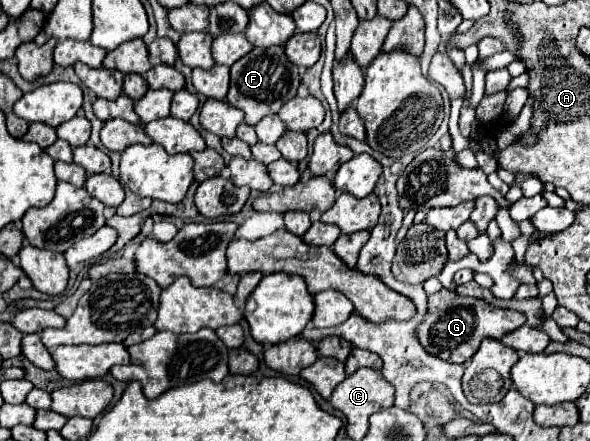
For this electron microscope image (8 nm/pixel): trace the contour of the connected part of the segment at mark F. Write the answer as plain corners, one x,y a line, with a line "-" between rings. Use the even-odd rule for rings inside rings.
254,47
250,55
242,57
234,67
230,69
230,91
228,91
228,103
242,109
246,113
244,121
248,125
256,125
262,117
278,113
282,103
290,101
296,95
300,83
298,67
288,61
284,55
284,47

